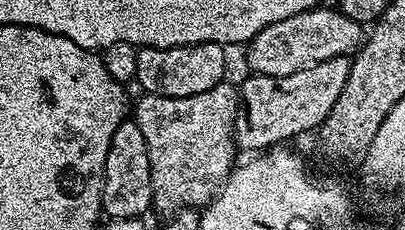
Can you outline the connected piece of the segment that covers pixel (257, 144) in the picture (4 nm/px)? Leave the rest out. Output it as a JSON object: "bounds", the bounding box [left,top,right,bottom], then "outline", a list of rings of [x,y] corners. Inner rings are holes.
{"bounds":[236,57,352,153],"outline":[[[341,57],[310,65],[310,69],[298,69],[298,73],[277,79],[249,74],[249,79],[238,87],[243,121],[236,125],[237,148],[244,150],[245,147],[252,151],[248,153],[260,153],[288,141],[284,139],[304,135],[307,131],[315,132],[326,121],[330,109],[334,109],[334,101],[338,101],[338,93],[342,93],[342,85],[346,85],[351,68],[352,59]]]}

